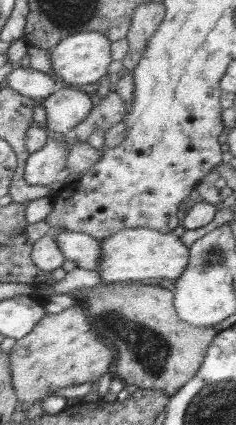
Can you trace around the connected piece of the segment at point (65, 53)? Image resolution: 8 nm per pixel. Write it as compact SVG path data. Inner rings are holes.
M96 31L76 33L65 37L50 49L53 70L64 83L73 87L97 83L100 77L108 73L108 67L112 61L110 44L108 37Z

